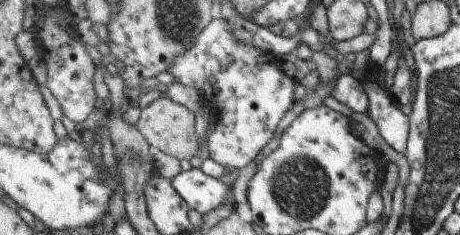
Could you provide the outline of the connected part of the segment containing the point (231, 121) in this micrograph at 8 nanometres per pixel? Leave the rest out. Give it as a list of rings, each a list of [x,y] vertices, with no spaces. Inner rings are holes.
[[[213,19],[213,22],[200,34],[185,54],[179,55],[172,63],[169,72],[178,78],[178,82],[202,90],[204,106],[211,114],[217,114],[217,123],[213,132],[208,134],[207,144],[210,158],[221,166],[233,170],[249,166],[261,150],[275,136],[283,116],[291,110],[295,101],[295,80],[289,78],[279,64],[281,58],[267,54],[239,42],[235,38],[232,26],[225,19]]]

